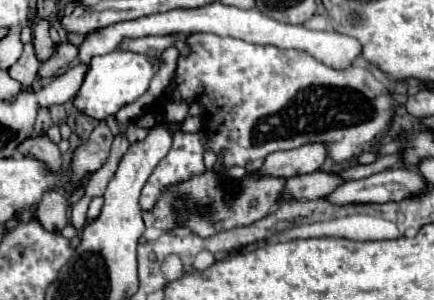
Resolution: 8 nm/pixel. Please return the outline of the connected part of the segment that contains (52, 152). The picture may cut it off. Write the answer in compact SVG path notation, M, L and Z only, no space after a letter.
M44 134L34 136L34 138L26 138L18 146L18 152L24 156L32 156L32 158L46 162L52 170L60 170L60 166L62 166L62 156L60 156L58 146Z

